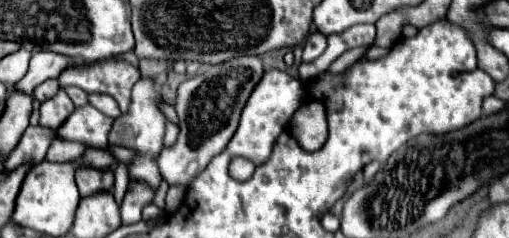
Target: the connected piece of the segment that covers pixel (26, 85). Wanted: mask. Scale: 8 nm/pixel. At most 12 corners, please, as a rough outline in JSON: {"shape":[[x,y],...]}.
{"shape":[[50,51],[34,53],[30,69],[16,89],[30,95],[34,87],[58,75],[74,61]]}

